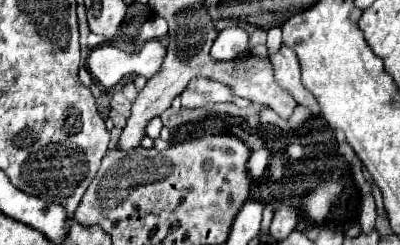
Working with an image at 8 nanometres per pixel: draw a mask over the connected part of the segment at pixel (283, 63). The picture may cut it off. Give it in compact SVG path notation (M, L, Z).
M282 45L282 49L270 57L272 65L274 65L274 75L278 77L278 83L292 93L292 97L308 107L312 113L320 113L320 105L318 101L314 99L314 95L302 85L300 81L300 63L298 63L298 57L292 49L288 49L286 45Z

